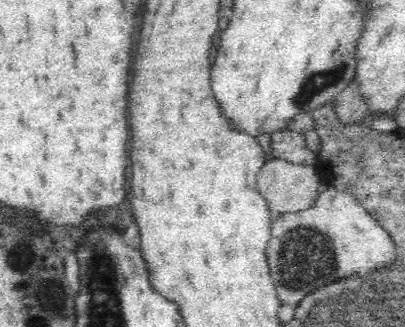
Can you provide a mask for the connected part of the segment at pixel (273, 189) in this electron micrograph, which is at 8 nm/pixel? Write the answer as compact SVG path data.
M269 157L257 176L257 187L274 217L288 213L302 213L316 206L321 178L314 166L299 166Z

